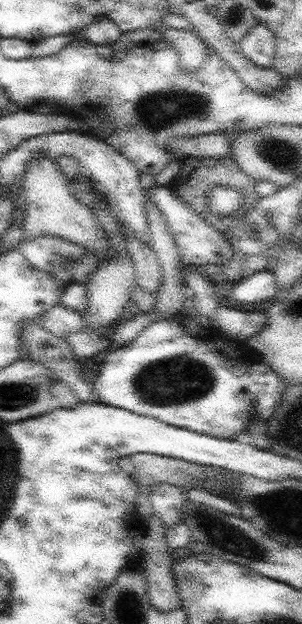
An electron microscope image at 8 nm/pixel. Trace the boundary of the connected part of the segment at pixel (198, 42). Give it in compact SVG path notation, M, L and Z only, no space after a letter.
M166 29L161 34L163 34L162 39L178 51L179 68L192 72L193 75L194 70L203 67L210 46L196 31Z

